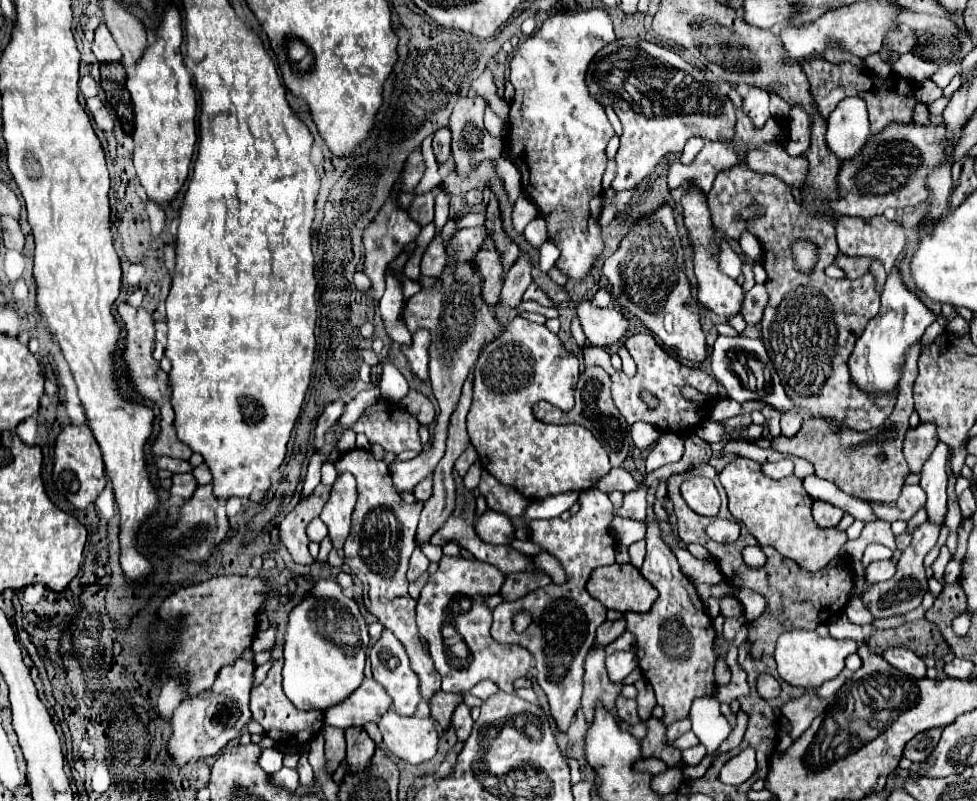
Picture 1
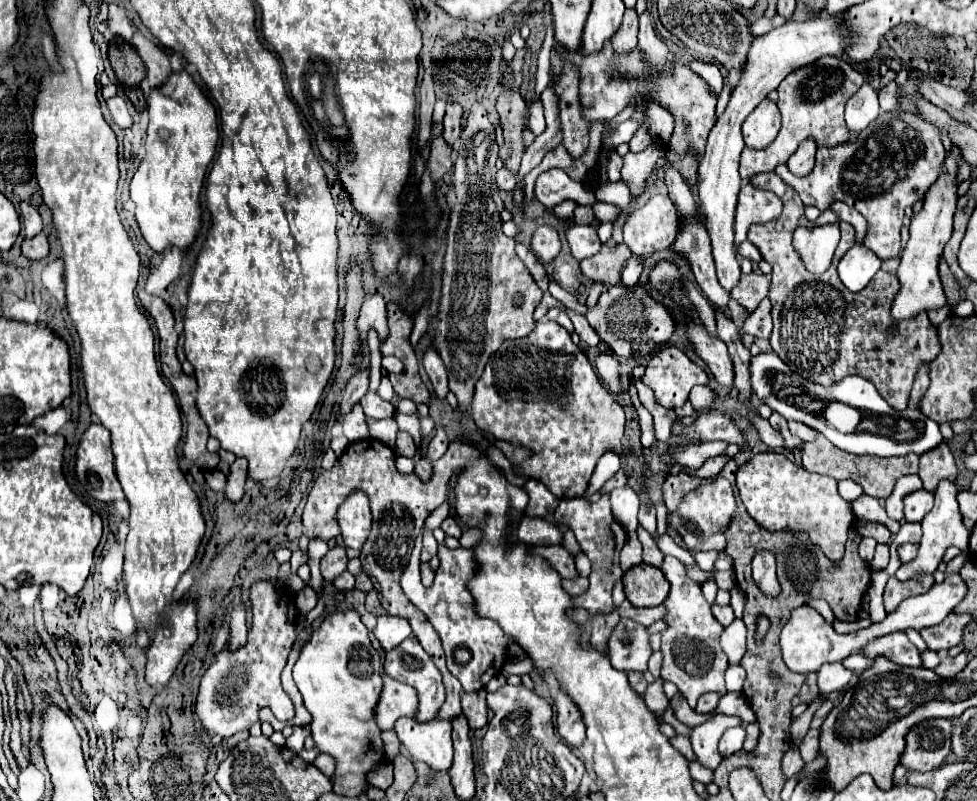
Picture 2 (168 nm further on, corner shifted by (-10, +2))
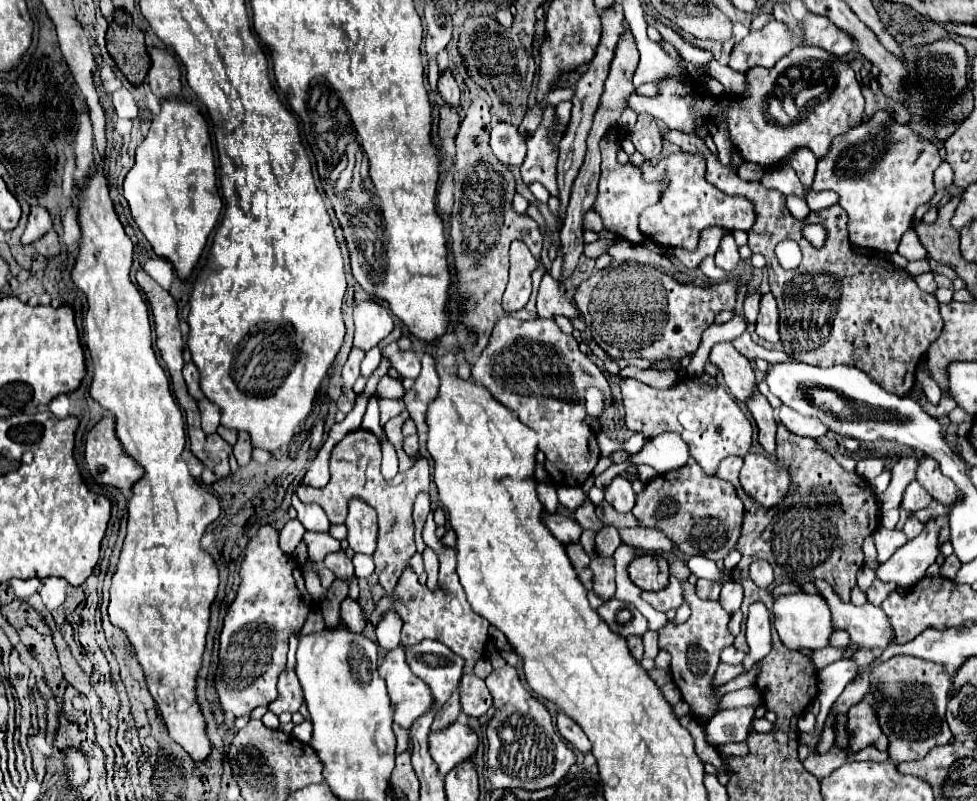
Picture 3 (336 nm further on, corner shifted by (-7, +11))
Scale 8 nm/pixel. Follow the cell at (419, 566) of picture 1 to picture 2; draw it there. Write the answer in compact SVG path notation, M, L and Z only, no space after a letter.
M424 533L424 547L422 547L422 561L430 561L438 553L438 543L432 533Z

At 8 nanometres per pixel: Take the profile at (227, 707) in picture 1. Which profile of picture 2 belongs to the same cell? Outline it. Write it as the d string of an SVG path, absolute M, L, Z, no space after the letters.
M272 581L256 583L250 589L252 603L252 629L248 631L248 643L236 651L220 651L216 661L208 667L200 681L196 697L196 715L202 727L210 735L228 739L258 721L258 711L270 707L280 721L294 717L294 705L280 687L280 673L286 665L288 653L294 645L294 619L296 607L288 595L276 595Z

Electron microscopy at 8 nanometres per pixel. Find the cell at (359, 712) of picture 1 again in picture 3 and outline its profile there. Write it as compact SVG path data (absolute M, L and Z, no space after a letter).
M401 646L387 652L379 664L379 676L387 682L389 696L395 702L395 724L401 728L409 730L419 716L433 710L435 698L429 686L411 672Z

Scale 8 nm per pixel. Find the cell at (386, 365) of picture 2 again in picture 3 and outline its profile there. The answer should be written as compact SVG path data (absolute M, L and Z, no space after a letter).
M391 342L385 350L383 350L383 356L387 356L391 360L391 366L399 372L401 378L417 378L419 372L421 372L421 362L417 358L417 354L413 350L407 350L407 352L401 352L397 348L397 342Z

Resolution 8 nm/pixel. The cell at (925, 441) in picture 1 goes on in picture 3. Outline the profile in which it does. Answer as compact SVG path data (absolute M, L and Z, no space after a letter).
M929 456L919 462L917 482L943 506L953 506L959 500L959 490L955 490L951 478L943 476L939 470L939 462Z

